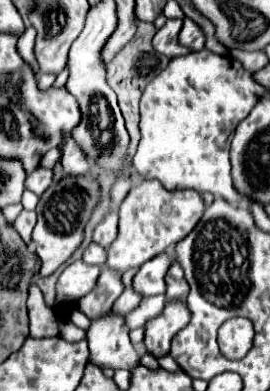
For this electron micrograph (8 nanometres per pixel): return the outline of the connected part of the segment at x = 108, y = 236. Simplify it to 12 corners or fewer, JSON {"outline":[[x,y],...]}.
{"outline":[[111,211],[93,231],[105,249],[117,237],[117,213]]}

